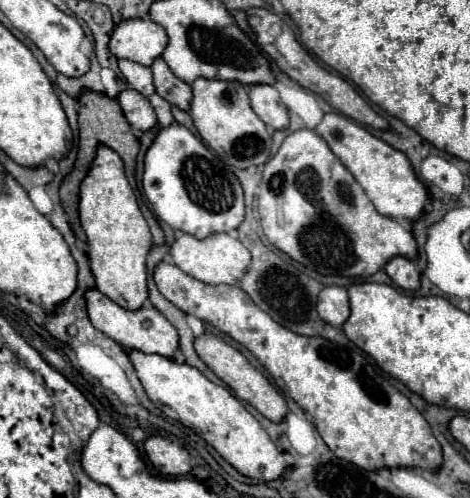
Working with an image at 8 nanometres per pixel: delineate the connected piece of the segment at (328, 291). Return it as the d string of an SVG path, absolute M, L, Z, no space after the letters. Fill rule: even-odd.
M337 285L323 287L323 291L319 293L319 299L317 299L317 313L325 323L329 323L333 327L341 327L345 323L345 319L349 317L347 289L337 287Z

